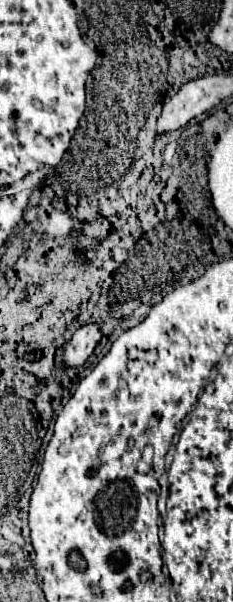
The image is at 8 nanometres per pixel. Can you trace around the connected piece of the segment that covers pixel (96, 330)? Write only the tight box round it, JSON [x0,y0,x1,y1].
[62,325,102,369]

